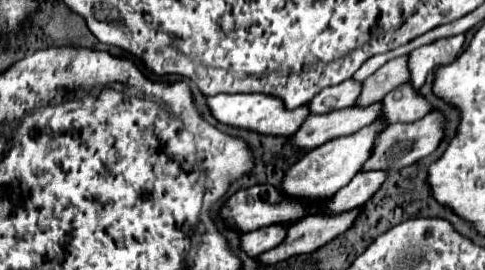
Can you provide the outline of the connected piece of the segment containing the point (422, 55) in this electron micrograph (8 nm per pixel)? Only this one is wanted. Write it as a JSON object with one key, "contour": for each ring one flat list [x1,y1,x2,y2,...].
{"contour":[[459,34,459,36,453,36,453,38,445,38,445,40,437,40,433,44,427,44,427,46,421,46,417,50,413,50,409,54,409,84,419,90,425,82,425,78,437,68,437,66,443,66,443,64,449,64,453,62,459,52,461,52,461,46,465,42,465,36]]}

